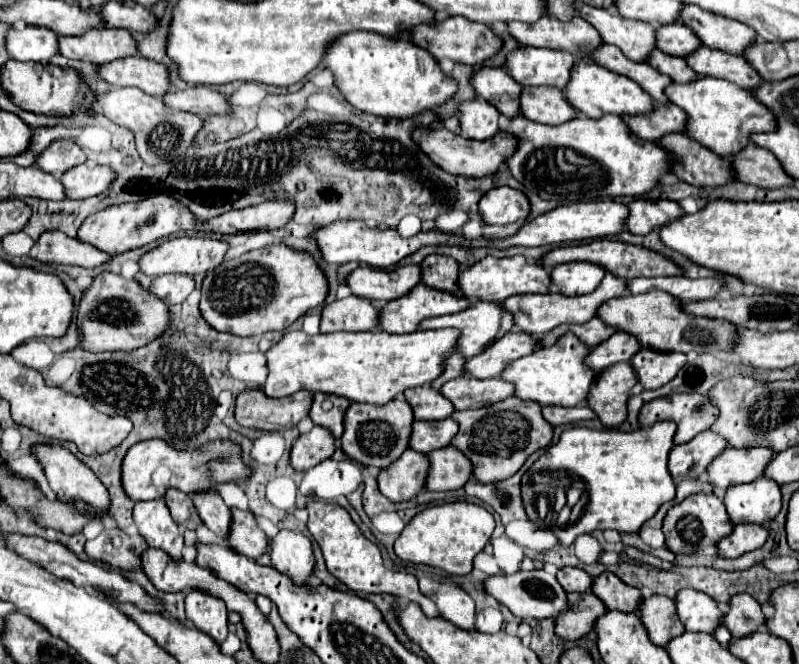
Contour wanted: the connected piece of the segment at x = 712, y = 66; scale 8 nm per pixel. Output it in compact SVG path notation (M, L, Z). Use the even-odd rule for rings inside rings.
M702 46L696 52L692 52L692 56L688 56L686 62L700 76L730 80L746 90L756 90L762 84L762 76L750 66L746 58L718 52L708 46Z

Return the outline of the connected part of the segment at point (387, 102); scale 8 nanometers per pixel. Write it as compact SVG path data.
M350 32L348 36L340 36L332 44L332 50L328 48L324 62L334 72L336 86L352 106L382 118L414 118L442 106L458 92L456 80L440 70L436 58L404 38L386 38L376 32Z

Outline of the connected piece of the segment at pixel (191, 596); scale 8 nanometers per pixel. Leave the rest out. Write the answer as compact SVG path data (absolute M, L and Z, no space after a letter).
M198 588L186 592L186 616L198 630L212 636L216 642L222 642L228 634L228 608L224 600L208 596Z

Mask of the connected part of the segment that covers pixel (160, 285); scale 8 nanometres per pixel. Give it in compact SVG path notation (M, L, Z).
M164 274L156 276L148 288L152 296L160 296L160 300L166 306L180 304L188 298L188 294L194 290L194 278L192 276L182 276L182 274Z

